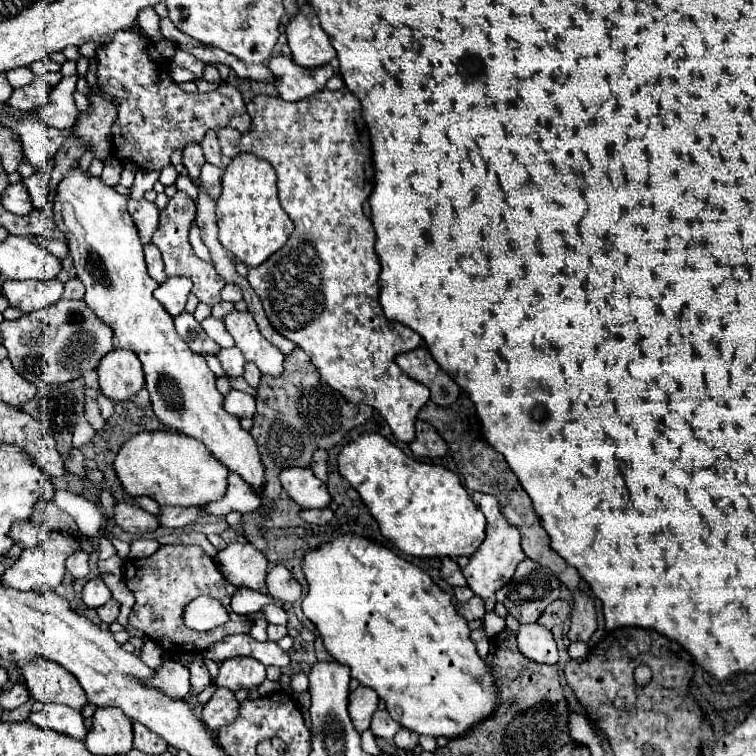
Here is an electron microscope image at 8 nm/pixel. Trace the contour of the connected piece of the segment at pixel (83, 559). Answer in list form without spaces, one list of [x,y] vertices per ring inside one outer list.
[[[80,551],[80,553],[74,553],[72,557],[68,557],[66,569],[68,569],[68,573],[70,573],[74,579],[86,577],[86,575],[90,573],[90,567],[88,567],[88,553],[86,553],[86,551]]]

